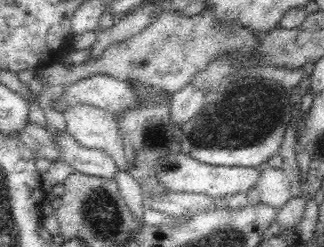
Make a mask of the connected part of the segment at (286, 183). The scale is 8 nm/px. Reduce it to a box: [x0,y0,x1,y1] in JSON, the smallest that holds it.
[255,167,292,210]

